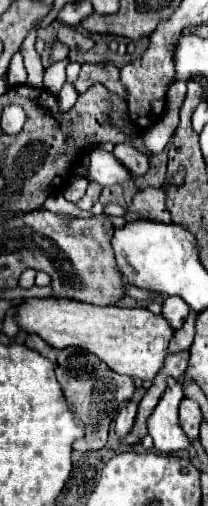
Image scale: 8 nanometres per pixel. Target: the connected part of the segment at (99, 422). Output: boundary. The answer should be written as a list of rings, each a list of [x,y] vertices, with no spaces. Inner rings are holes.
[[[29,335],[25,339],[25,345],[29,349],[39,351],[43,357],[47,357],[55,365],[57,381],[63,389],[65,401],[67,401],[75,421],[85,429],[85,437],[79,439],[73,445],[73,449],[75,451],[97,451],[97,449],[101,449],[107,443],[109,425],[111,425],[115,413],[119,411],[121,403],[127,403],[131,399],[131,395],[135,391],[131,377],[111,371],[101,359],[97,359],[95,355],[89,355],[87,351],[83,351],[79,347],[55,349],[49,343],[45,343],[43,339],[35,339],[35,335]]]

